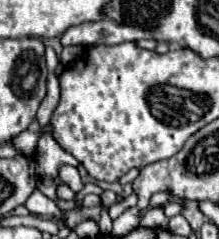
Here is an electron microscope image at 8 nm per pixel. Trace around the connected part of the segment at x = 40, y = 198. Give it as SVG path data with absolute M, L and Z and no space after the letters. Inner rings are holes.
M35 189L29 197L29 201L25 203L25 207L33 213L33 215L41 215L41 217L47 217L47 215L55 215L55 217L61 217L61 209L57 207L55 201L47 199L39 189Z

